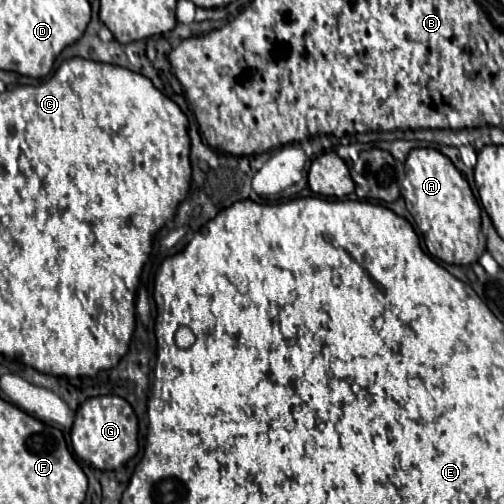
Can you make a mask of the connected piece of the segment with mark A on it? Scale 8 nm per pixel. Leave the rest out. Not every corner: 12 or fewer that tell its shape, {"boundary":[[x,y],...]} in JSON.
{"boundary":[[411,149],[400,191],[429,255],[471,265],[481,207],[449,157]]}

